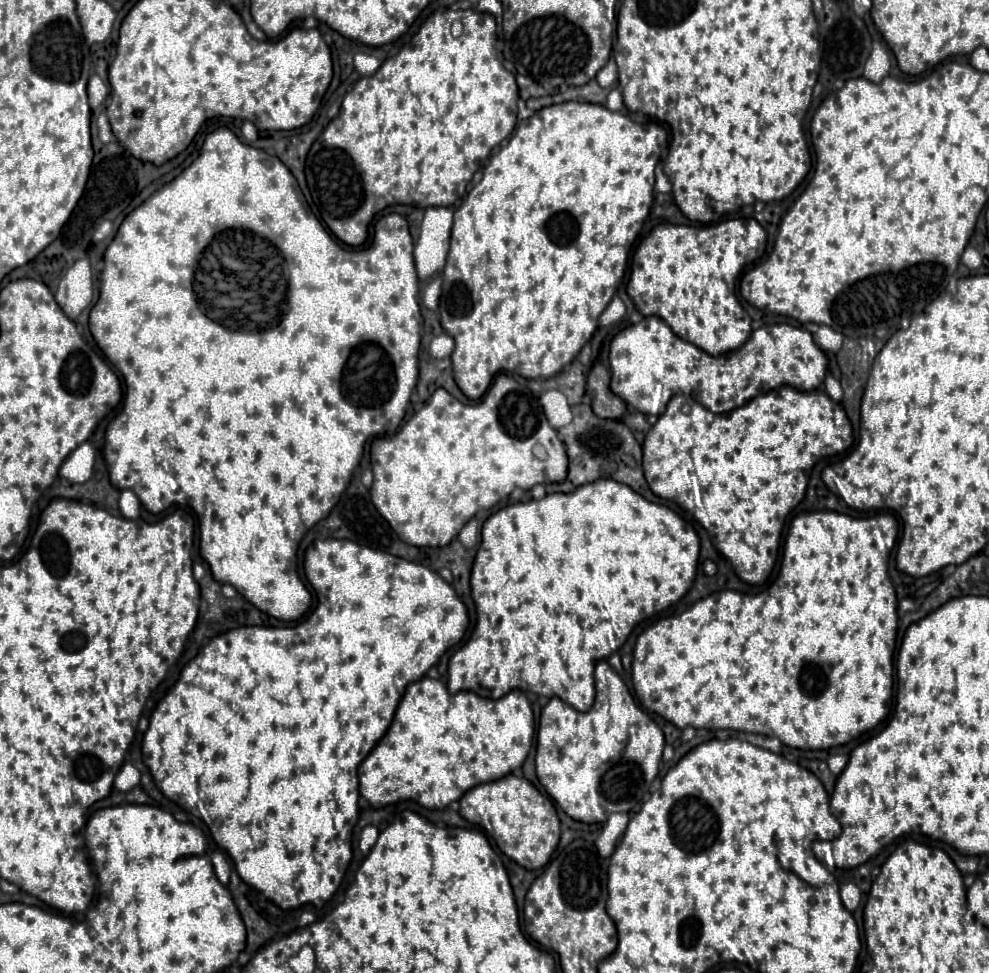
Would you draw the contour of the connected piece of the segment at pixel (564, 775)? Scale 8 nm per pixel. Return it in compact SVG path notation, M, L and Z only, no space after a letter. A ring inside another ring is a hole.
M599 661L595 667L597 697L589 711L575 711L571 705L553 697L543 713L543 723L537 731L537 779L543 789L555 799L555 803L575 821L581 823L605 823L611 813L637 813L639 805L651 797L651 783L659 773L659 763L665 747L665 737L659 725L637 707L623 679L611 669L607 661Z

